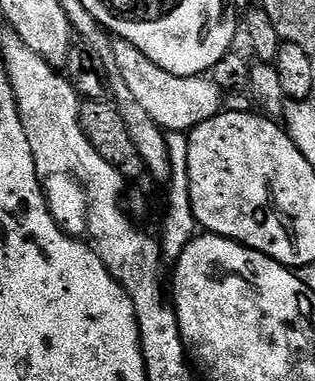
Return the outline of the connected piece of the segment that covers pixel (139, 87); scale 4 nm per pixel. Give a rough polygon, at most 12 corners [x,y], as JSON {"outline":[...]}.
{"outline":[[130,42],[114,54],[131,96],[166,132],[222,113],[209,76],[175,76]]}

